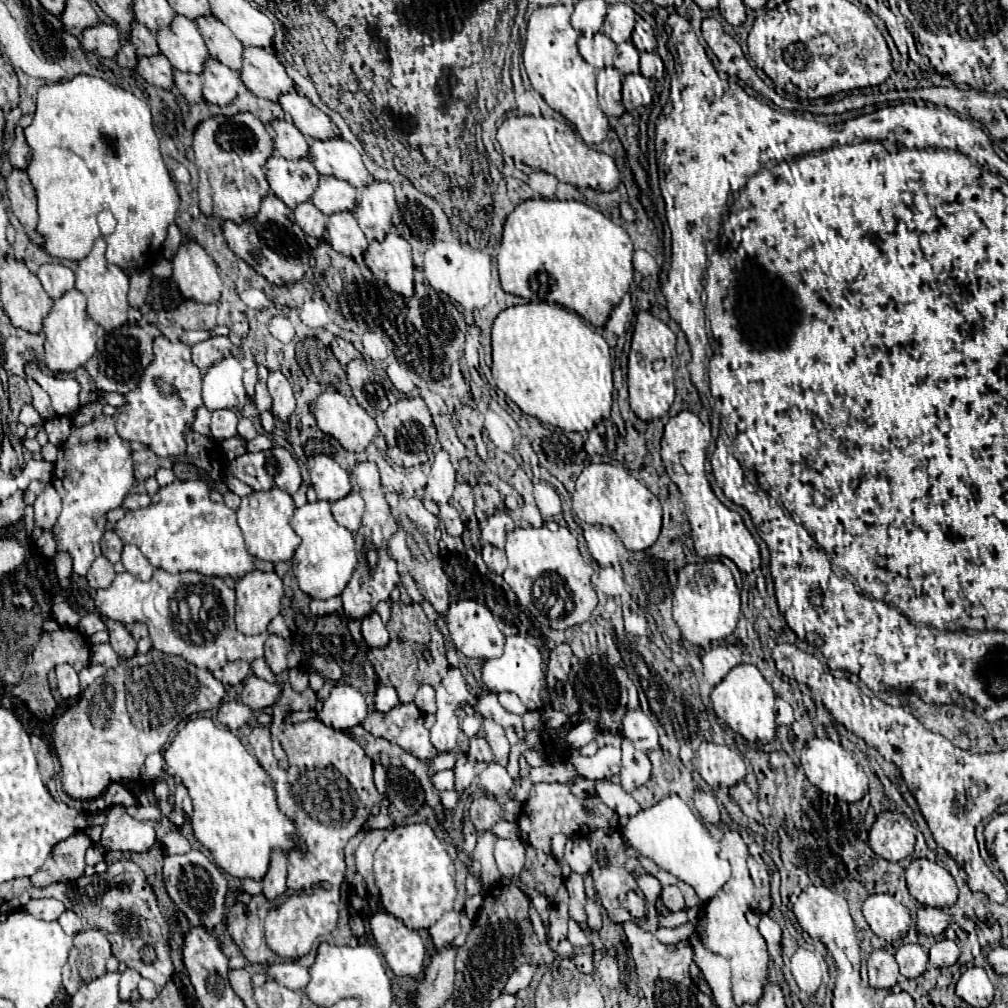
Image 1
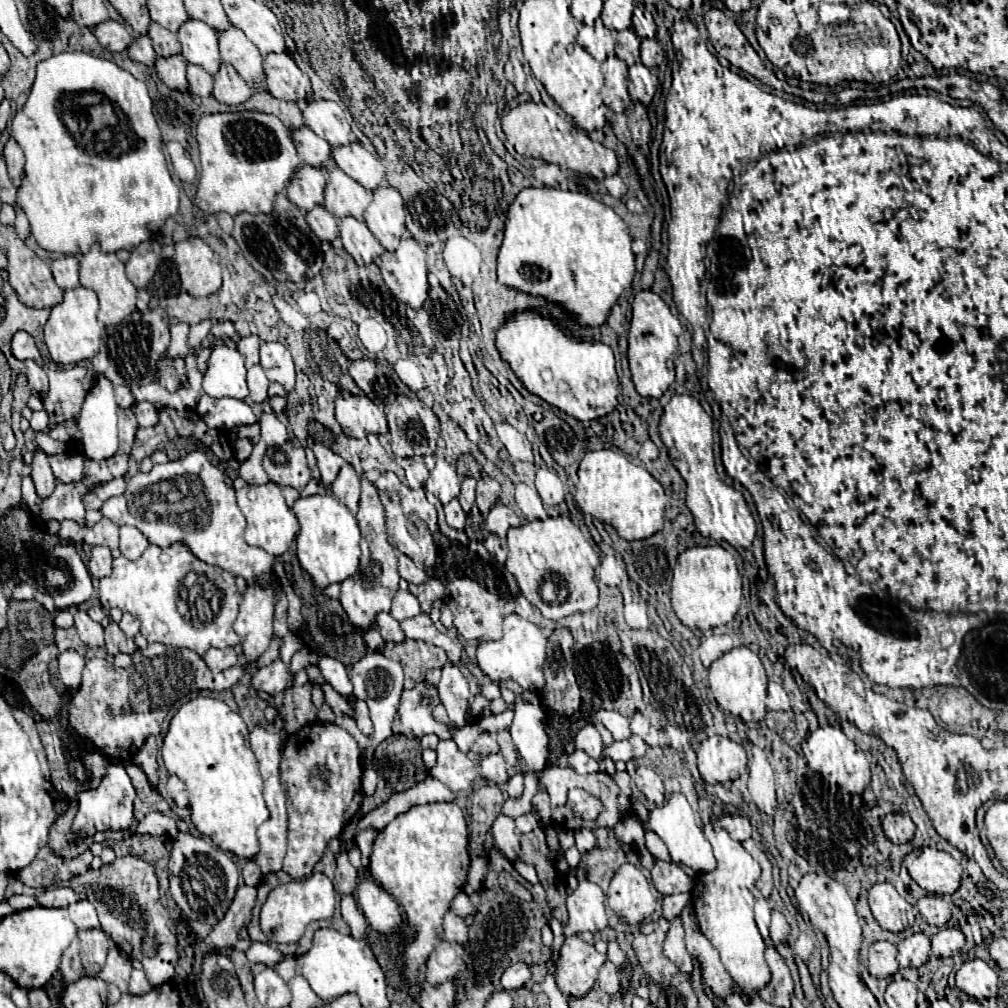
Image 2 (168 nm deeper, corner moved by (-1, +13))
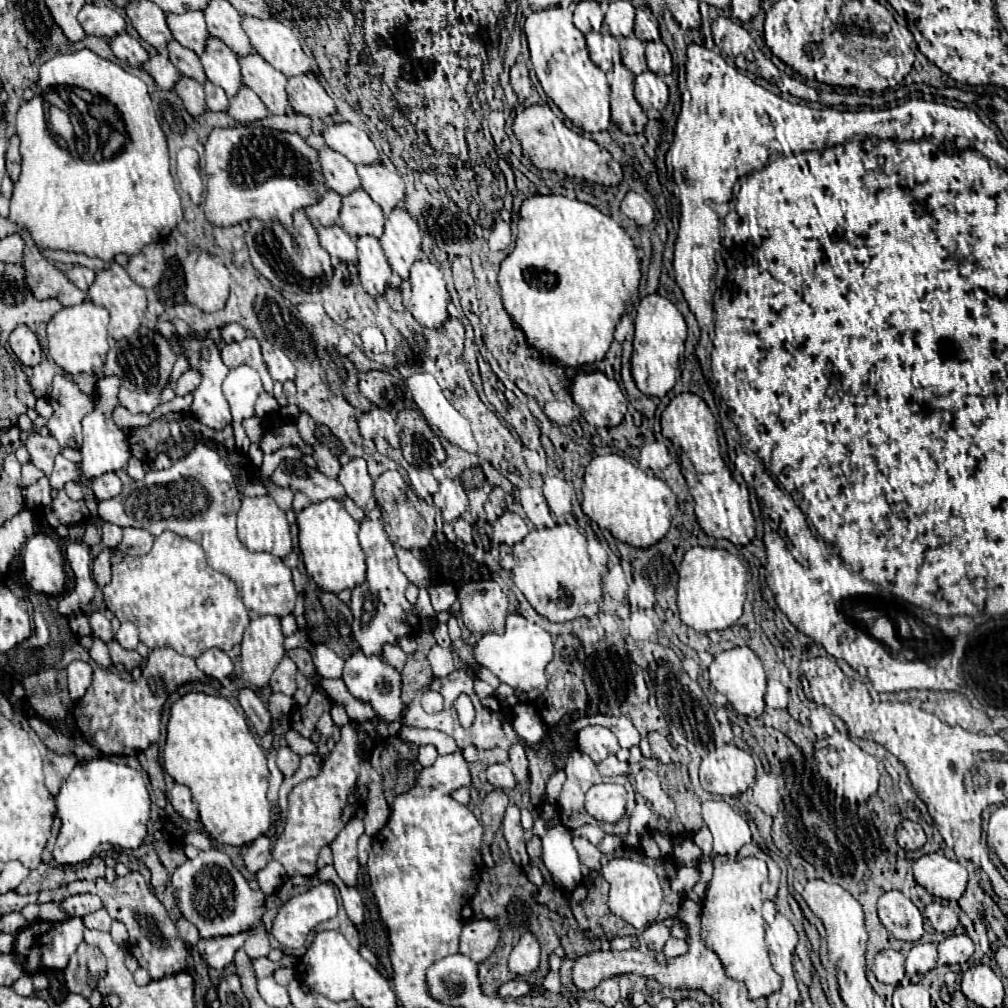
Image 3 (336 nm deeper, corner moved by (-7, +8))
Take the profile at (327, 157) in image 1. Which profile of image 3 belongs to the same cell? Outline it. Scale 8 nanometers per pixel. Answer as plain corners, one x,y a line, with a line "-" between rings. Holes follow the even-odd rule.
381,163
361,165
361,167
357,167
357,173
363,181
363,189
383,209
385,215
389,215
395,207
403,205
405,183
397,173
389,171

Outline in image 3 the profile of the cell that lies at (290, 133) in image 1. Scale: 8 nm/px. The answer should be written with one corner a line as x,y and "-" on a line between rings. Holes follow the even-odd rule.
323,147
319,151
319,163
323,167
327,187
333,189
335,193
345,197
345,195
353,193
353,189
361,187
361,179
357,175
355,165
341,153
337,153
329,147

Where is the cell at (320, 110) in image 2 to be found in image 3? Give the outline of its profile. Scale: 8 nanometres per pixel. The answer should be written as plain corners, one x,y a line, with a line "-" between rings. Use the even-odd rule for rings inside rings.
351,123
327,125
323,131
323,139
333,151
345,155
355,165
381,163
379,151
373,145
373,141
369,139
369,135

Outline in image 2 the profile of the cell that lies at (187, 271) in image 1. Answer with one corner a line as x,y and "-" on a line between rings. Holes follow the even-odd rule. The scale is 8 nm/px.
187,238
175,244
175,264
181,286
191,296
209,296
221,288
221,266
201,238

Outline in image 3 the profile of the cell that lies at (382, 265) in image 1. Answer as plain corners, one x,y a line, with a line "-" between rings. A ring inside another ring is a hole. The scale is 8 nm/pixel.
415,261
411,275
401,285
403,305
417,323
429,329
441,329
447,321
447,303
451,301
443,273
429,261

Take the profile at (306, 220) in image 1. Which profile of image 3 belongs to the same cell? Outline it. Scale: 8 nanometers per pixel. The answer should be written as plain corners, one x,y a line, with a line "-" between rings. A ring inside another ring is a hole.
339,225
323,227
317,233
319,233
321,245
327,249
331,259
341,261
341,263
357,265
357,247
355,247
353,239

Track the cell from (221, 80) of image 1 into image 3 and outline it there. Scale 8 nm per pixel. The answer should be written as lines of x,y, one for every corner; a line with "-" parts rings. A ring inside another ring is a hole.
241,87
239,93
229,101
229,111
227,111
237,123
253,123
269,115
269,109
263,105
263,101
249,89

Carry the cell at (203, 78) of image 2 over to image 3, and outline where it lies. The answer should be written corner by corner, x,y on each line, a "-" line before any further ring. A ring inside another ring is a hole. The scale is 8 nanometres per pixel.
205,81
203,83
203,89
205,89
205,95
207,95
207,107
209,111
227,111
229,109
229,99
225,95
225,91
217,85
213,85
211,81

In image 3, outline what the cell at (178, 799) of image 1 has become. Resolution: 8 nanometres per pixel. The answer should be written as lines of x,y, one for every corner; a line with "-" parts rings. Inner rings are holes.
175,783
175,787
173,787
171,793
169,793
169,803
171,803
173,809
175,809
179,815
183,815
187,821
195,821
195,819
199,819
197,803
193,801
189,787

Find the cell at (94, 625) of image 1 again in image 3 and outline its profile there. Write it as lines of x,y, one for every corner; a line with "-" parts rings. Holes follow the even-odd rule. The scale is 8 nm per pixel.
95,611
95,613
89,617
89,623
91,623
91,631
93,631
93,635
95,635
97,639
101,639
103,643
109,643
109,641
113,639
111,623
109,623
109,619
107,619
103,613

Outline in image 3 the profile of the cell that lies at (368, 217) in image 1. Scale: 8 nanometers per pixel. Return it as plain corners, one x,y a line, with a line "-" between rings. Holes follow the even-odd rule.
393,209
385,221
385,233
379,239
391,269
401,277
409,277
413,261
419,259
421,231
405,209

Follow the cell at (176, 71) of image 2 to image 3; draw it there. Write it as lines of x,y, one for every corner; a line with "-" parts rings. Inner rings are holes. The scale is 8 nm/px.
181,77
181,81
175,85
175,93
181,97
185,109
193,115
199,117
201,113
207,111
205,105
205,93
203,93
203,85
189,79
189,77

